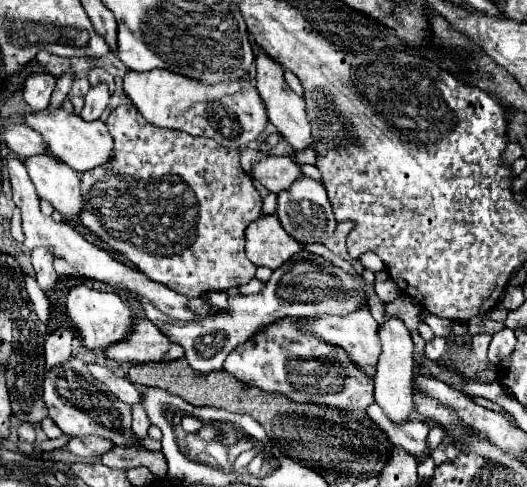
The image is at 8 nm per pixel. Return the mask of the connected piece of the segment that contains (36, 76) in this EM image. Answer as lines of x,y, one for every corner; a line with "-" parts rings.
34,71
24,79
24,99
34,111
42,111
50,105
50,95
54,91
56,79
46,71

